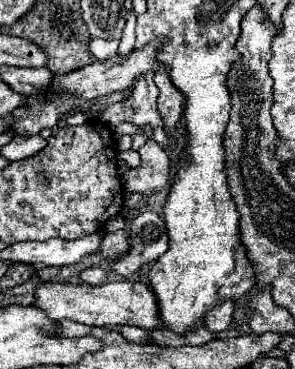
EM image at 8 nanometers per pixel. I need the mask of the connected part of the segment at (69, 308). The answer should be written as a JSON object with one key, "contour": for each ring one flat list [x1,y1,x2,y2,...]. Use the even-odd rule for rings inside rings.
{"contour":[[128,279,104,283,104,285,72,285,72,283,54,283,46,281,40,283,34,291,32,305,40,307,48,319,72,319,84,325,136,325,142,329,158,329,160,317,158,317,158,305,156,295,152,289,144,283,132,283]]}

